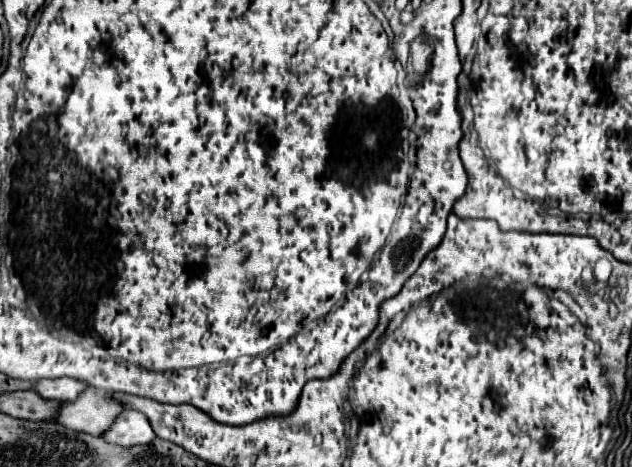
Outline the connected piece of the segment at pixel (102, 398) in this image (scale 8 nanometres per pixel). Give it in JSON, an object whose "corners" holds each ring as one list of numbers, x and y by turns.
{"corners":[[89,387,77,401,65,403,63,409,59,409,55,421,73,431,101,435,115,423,115,417,119,417,123,409,125,407,117,399,113,399,111,393]]}

